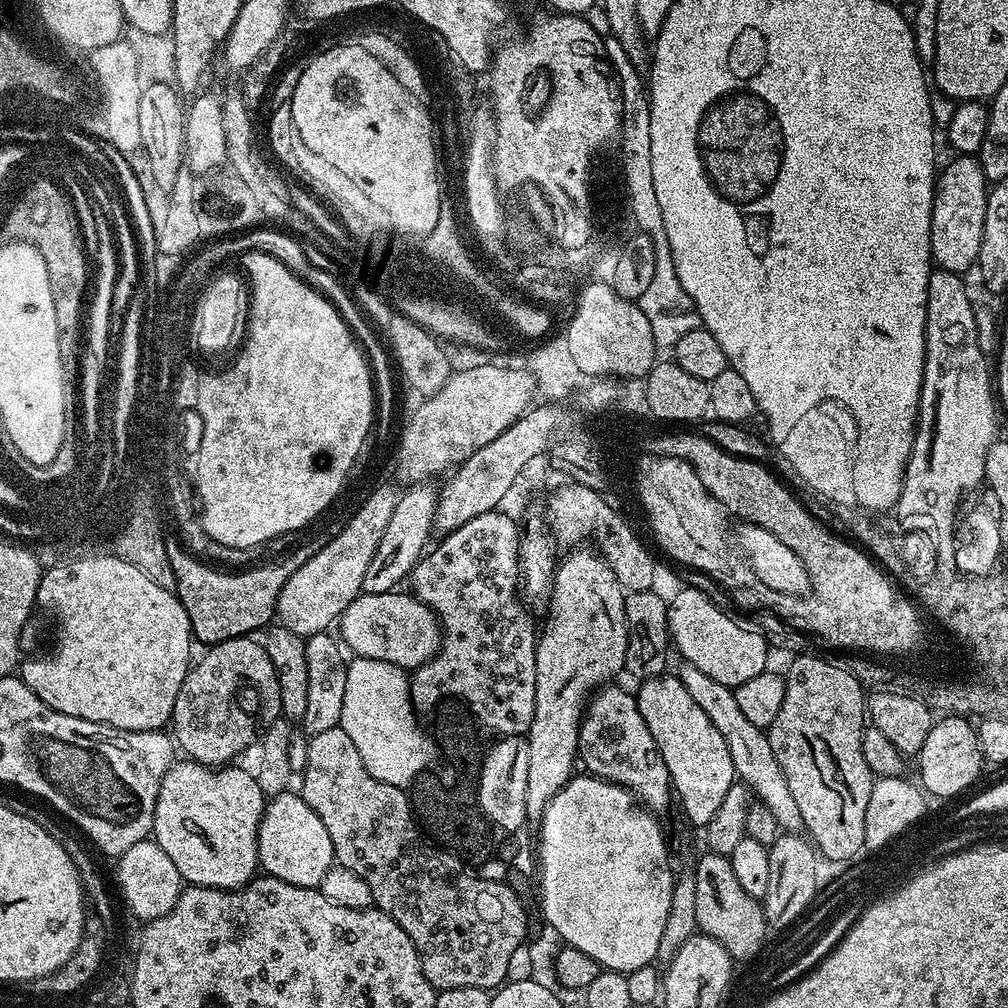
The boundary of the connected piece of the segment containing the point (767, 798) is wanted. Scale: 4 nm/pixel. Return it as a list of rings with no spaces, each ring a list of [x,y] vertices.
[[[684,662],[681,665],[678,675],[682,686],[686,686],[690,698],[694,698],[695,704],[706,714],[706,718],[714,722],[718,734],[722,734],[722,739],[726,742],[726,750],[730,750],[730,762],[734,762],[737,777],[748,785],[751,795],[757,801],[764,803],[774,814],[780,830],[787,830],[792,834],[799,833],[804,827],[802,814],[798,814],[798,806],[790,794],[790,786],[786,786],[782,766],[778,766],[774,758],[774,750],[770,746],[767,731],[754,726],[754,722],[749,722],[744,717],[733,689],[722,686],[722,682],[714,682],[710,674],[702,674],[702,670],[698,670],[693,664]]]

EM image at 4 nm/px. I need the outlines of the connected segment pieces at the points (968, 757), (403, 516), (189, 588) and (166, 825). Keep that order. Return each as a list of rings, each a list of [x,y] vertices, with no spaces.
[[[945,715],[932,725],[926,742],[918,753],[920,760],[920,780],[923,791],[932,796],[956,796],[964,792],[980,776],[980,743],[976,737],[976,728],[963,715]]]
[[[432,482],[413,484],[399,493],[399,500],[394,506],[394,514],[390,514],[390,522],[386,526],[386,534],[382,534],[382,542],[378,542],[378,550],[374,550],[374,559],[366,570],[366,578],[362,578],[364,592],[370,594],[386,594],[399,589],[400,584],[412,575],[412,567],[420,561],[429,547],[428,539],[434,536],[432,523],[436,517],[438,488]]]
[[[165,531],[164,541],[166,558],[170,558],[170,570],[174,570],[176,596],[190,618],[193,637],[199,643],[201,640],[204,646],[224,642],[230,638],[256,634],[267,629],[276,616],[276,603],[278,594],[282,594],[282,586],[286,586],[290,574],[294,574],[294,570],[298,570],[302,562],[318,554],[321,546],[319,539],[308,540],[305,544],[298,545],[293,550],[292,556],[286,557],[285,560],[276,560],[273,564],[260,562],[243,570],[234,570],[238,572],[219,572],[218,569],[203,564],[199,560],[201,559],[199,555],[191,556],[193,553],[185,547],[175,531]]]
[[[180,758],[162,778],[152,836],[189,885],[242,888],[258,872],[258,826],[265,803],[258,782],[239,766],[213,770],[195,760]]]

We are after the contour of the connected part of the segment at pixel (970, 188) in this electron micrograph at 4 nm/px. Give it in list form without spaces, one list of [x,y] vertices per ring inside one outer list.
[[[960,154],[948,165],[939,169],[936,193],[932,199],[930,246],[932,259],[951,272],[967,273],[967,268],[977,263],[982,246],[982,226],[986,222],[986,202],[990,181],[984,177],[979,159],[972,154]]]

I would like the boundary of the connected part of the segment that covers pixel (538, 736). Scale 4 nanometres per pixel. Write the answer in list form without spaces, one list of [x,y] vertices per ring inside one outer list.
[[[576,546],[571,549],[572,552],[568,557],[561,559],[556,565],[556,571],[552,574],[552,587],[550,595],[547,597],[548,617],[544,620],[544,628],[539,629],[536,637],[536,657],[534,658],[534,666],[536,667],[536,681],[534,682],[534,722],[530,722],[530,730],[526,734],[528,741],[528,753],[530,754],[530,767],[526,770],[526,814],[528,820],[539,822],[544,816],[544,811],[549,802],[554,798],[554,794],[558,792],[571,780],[574,775],[572,763],[575,765],[578,760],[578,738],[580,737],[580,721],[584,714],[584,709],[590,697],[601,686],[607,685],[611,676],[621,675],[624,672],[624,659],[626,658],[626,646],[628,645],[628,631],[626,630],[626,610],[624,609],[625,591],[620,587],[618,578],[614,574],[614,570],[608,565],[608,561],[600,555],[599,551],[588,549],[588,546]]]

